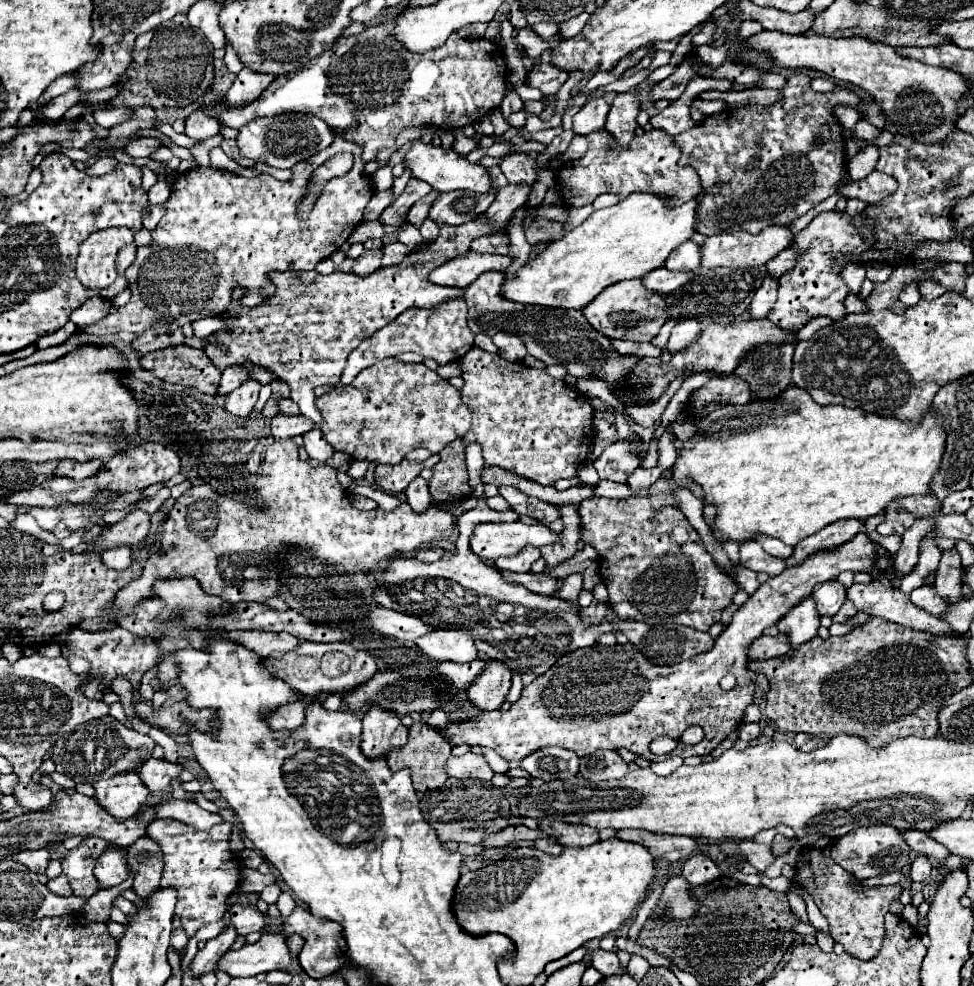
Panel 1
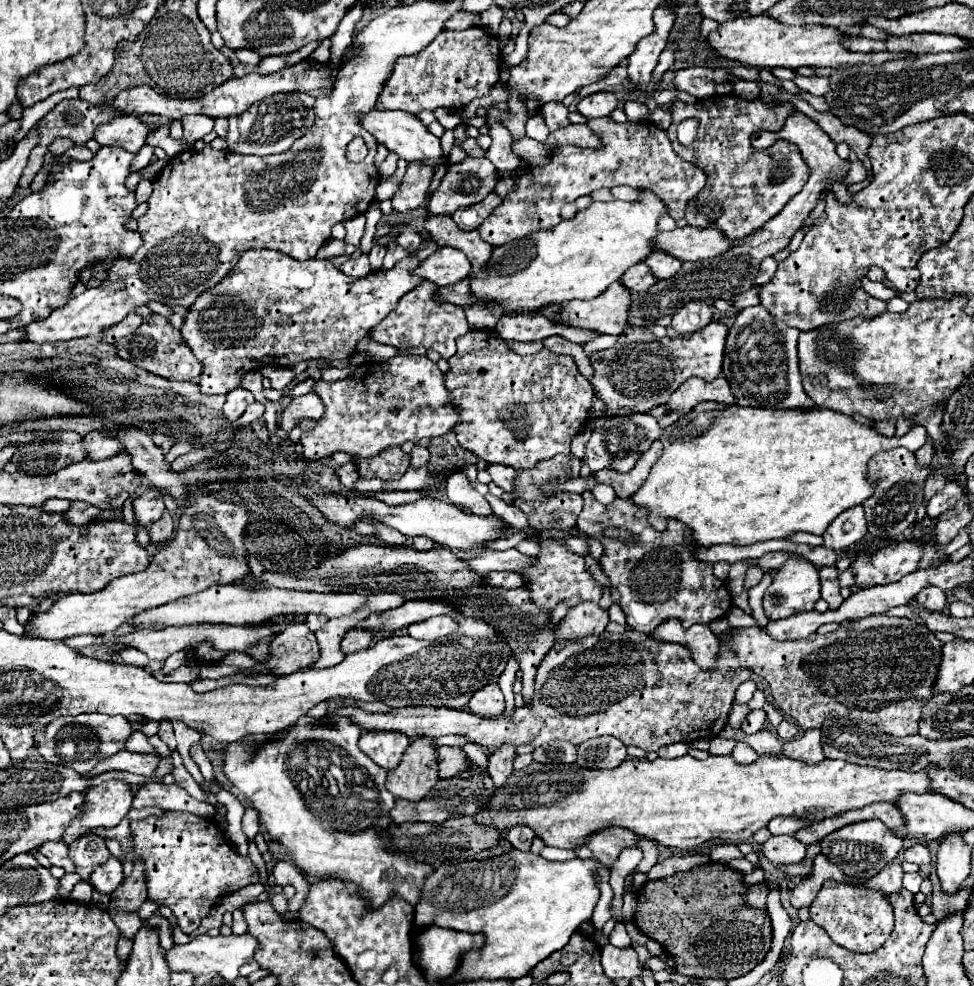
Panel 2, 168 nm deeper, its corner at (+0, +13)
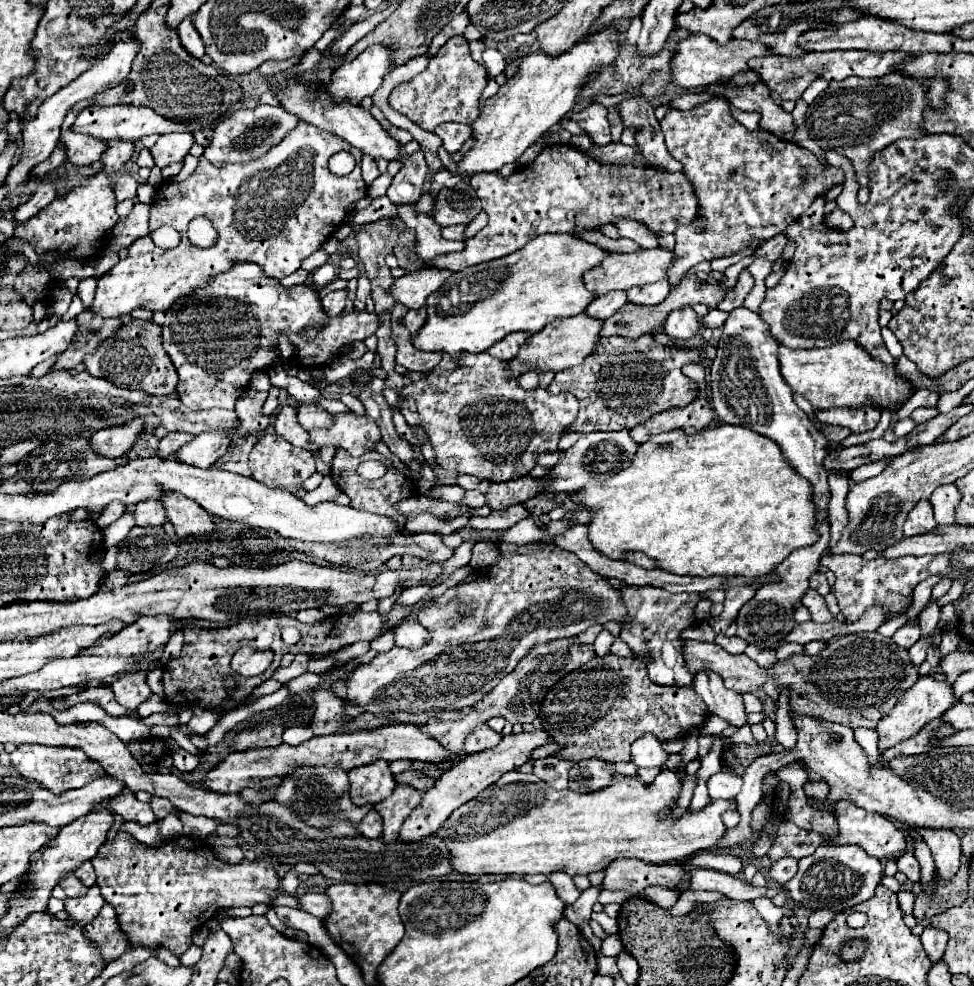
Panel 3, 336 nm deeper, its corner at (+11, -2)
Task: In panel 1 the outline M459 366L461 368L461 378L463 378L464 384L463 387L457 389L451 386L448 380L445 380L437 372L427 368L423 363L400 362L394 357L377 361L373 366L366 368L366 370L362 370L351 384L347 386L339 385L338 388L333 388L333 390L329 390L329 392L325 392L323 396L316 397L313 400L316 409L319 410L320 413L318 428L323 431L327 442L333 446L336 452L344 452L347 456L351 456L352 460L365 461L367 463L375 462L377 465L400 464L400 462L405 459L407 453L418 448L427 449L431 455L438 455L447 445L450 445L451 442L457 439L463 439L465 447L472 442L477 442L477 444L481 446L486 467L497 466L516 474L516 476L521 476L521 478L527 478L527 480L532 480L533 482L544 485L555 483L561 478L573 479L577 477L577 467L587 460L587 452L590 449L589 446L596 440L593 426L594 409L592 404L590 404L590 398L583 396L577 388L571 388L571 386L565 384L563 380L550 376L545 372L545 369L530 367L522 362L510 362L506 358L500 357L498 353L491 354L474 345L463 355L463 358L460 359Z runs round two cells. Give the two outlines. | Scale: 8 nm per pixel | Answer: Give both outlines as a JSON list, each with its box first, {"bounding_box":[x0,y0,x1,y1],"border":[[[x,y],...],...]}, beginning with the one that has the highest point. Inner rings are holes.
[{"bounding_box":[459,345,596,485],"border":[[[474,345],[460,359],[459,366],[464,380],[459,395],[472,417],[472,426],[462,439],[465,447],[472,442],[481,446],[486,467],[497,466],[544,485],[561,478],[577,477],[577,467],[587,460],[589,446],[596,440],[594,409],[590,398],[563,380],[550,376],[545,369],[530,367],[522,362],[510,362],[498,353],[491,354]]]},{"bounding_box":[313,357,472,465],"border":[[[394,357],[377,361],[351,384],[339,385],[316,397],[313,403],[320,413],[318,428],[336,452],[377,465],[400,464],[407,453],[418,448],[438,455],[451,442],[462,439],[472,426],[459,389],[423,363],[400,362]]]}]

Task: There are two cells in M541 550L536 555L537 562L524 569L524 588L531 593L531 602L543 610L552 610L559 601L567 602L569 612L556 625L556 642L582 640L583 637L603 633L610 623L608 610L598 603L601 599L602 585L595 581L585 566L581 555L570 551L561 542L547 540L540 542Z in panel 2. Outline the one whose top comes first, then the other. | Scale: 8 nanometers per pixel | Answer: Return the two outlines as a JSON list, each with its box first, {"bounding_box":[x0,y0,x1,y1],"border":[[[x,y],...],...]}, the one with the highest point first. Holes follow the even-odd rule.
[{"bounding_box":[524,540,602,610],"border":[[[547,540],[540,542],[541,550],[536,555],[537,562],[524,569],[524,588],[531,593],[531,602],[539,605],[543,610],[552,610],[559,601],[567,602],[569,607],[583,601],[598,602],[601,599],[602,585],[595,581],[585,566],[581,555],[570,551],[561,542]]]},{"bounding_box":[556,602,608,642],"border":[[[580,602],[570,607],[567,615],[556,625],[556,642],[599,635],[606,630],[608,623],[608,610],[603,609],[598,602]]]}]

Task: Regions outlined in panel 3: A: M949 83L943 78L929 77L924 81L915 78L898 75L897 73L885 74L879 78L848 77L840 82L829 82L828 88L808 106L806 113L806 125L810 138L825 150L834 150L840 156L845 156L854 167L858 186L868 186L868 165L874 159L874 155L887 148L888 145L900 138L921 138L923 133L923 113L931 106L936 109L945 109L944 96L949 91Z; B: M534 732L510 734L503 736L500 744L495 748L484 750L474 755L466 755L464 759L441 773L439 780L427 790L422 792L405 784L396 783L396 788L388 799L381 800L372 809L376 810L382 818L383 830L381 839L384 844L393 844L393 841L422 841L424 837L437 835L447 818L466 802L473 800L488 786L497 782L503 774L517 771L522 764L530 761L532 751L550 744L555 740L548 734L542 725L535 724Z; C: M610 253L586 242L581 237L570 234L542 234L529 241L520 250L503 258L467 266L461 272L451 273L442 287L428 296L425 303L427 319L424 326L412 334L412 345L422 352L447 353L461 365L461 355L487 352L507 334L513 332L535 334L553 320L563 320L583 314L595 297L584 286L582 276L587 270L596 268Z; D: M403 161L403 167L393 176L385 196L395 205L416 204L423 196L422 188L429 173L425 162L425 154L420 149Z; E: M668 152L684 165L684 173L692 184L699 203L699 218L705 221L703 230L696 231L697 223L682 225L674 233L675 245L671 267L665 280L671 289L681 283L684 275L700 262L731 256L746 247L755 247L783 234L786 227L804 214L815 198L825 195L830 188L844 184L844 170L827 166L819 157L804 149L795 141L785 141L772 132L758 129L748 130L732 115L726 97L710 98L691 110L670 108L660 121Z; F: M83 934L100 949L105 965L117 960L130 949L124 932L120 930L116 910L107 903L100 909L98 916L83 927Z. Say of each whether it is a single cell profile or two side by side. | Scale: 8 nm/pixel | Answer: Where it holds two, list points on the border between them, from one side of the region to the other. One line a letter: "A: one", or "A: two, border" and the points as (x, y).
A: one
B: two, border (423, 792), (419, 802), (403, 820), (399, 829), (398, 840)
C: one
D: one
E: one
F: one

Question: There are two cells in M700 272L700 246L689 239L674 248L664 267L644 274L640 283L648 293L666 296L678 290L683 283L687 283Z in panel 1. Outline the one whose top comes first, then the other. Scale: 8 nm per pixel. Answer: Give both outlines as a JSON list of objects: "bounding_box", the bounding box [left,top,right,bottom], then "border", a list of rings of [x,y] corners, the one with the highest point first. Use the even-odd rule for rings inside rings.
[{"bounding_box":[664,239,700,273],"border":[[[690,239],[674,248],[664,263],[664,269],[672,273],[690,273],[700,267],[700,246]]]},{"bounding_box":[640,267,702,295],"border":[[[664,267],[652,270],[651,273],[644,274],[640,283],[648,293],[657,293],[659,295],[668,295],[670,292],[678,290],[683,283],[687,283],[697,274],[702,272],[701,267],[694,269],[690,273],[672,273]]]}]

